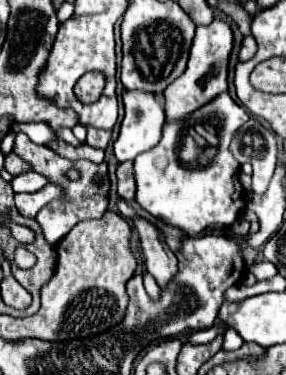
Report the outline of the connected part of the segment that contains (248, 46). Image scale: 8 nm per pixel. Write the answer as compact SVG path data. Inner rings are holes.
M246 36L246 38L244 38L244 42L242 42L242 48L240 48L240 54L238 54L240 62L246 62L246 60L250 60L250 58L256 54L256 50L258 50L258 46L256 46L256 40L254 40L252 36Z

